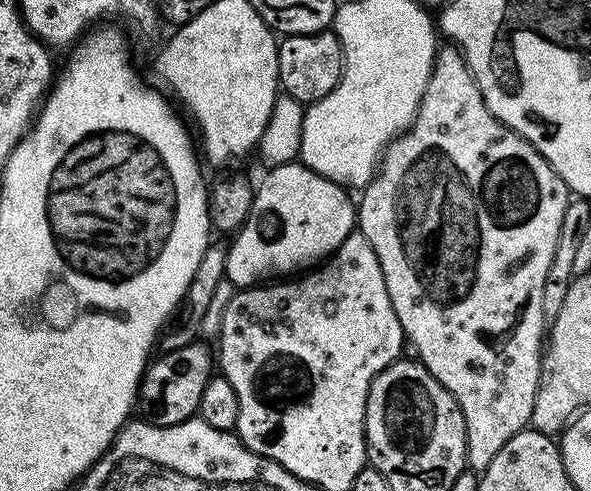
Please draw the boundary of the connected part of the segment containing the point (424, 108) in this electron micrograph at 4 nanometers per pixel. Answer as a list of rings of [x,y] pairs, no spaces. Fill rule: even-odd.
[[[455,47],[448,48],[441,48],[436,54],[436,62],[432,65],[432,74],[416,117],[412,120],[411,129],[389,143],[378,162],[371,185],[363,186],[361,193],[364,194],[361,195],[360,201],[358,197],[358,232],[366,235],[366,239],[370,239],[370,247],[374,247],[378,263],[382,263],[386,291],[390,291],[390,303],[394,303],[394,311],[398,315],[398,323],[402,327],[407,344],[416,348],[415,356],[420,364],[430,371],[430,375],[438,379],[438,383],[442,383],[442,387],[446,387],[446,391],[450,391],[450,395],[462,411],[462,419],[466,423],[467,468],[482,471],[490,467],[494,455],[498,455],[498,451],[502,451],[502,447],[506,447],[506,443],[510,443],[514,435],[529,428],[532,419],[534,399],[540,382],[542,350],[546,345],[542,287],[546,287],[550,263],[558,247],[562,219],[566,215],[566,207],[570,200],[570,190],[564,180],[556,174],[554,167],[546,163],[546,159],[529,141],[522,139],[513,129],[507,129],[490,111],[490,107],[486,107],[482,91],[470,67],[464,61],[463,53]]]

